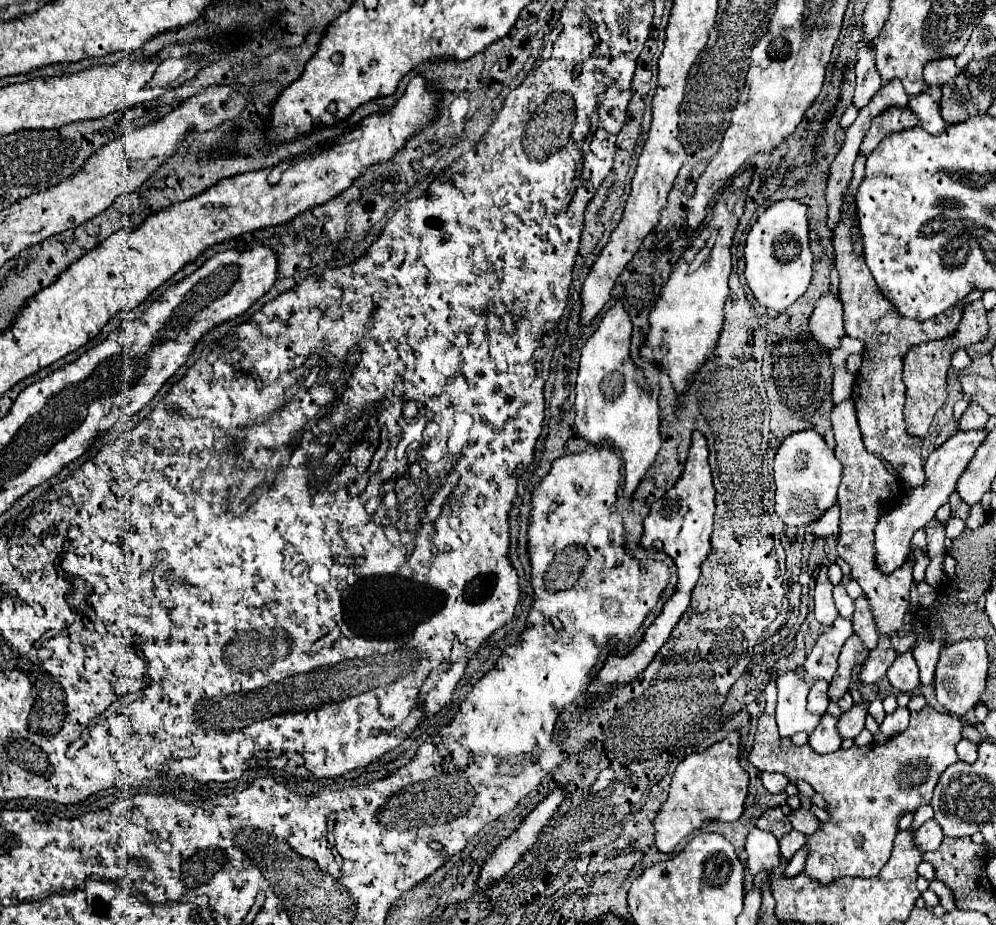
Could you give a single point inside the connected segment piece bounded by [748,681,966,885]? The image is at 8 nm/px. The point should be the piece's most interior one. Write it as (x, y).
(867, 789)

